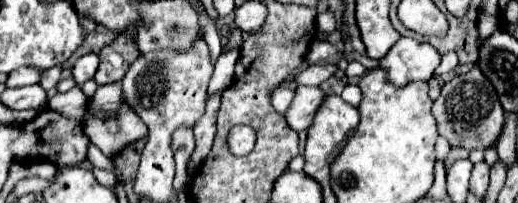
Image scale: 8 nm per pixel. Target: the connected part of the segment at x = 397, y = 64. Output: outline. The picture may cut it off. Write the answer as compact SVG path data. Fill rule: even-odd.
M400 38L392 50L380 60L378 68L382 68L388 74L388 82L392 86L408 86L408 82L428 82L436 70L436 66L440 64L440 54L436 52L436 48L432 48L430 44L420 44L412 38Z

